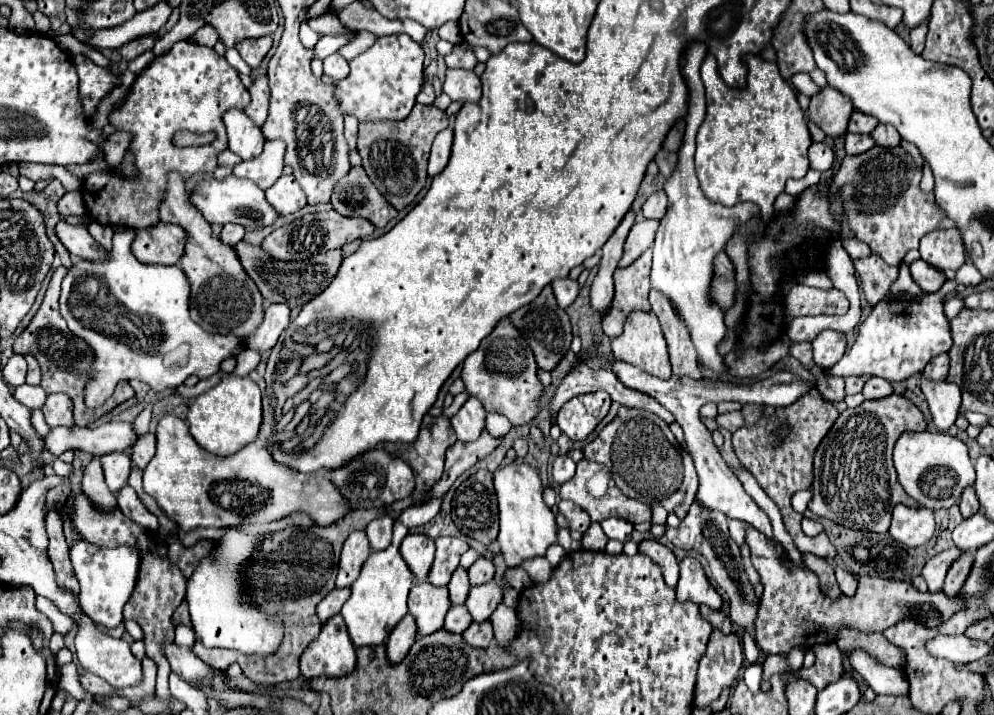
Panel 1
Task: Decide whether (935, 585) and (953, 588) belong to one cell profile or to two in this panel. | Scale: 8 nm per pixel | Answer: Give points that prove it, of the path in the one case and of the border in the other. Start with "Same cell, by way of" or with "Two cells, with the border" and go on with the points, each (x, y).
Two cells, with the border (943, 591), (945, 578), (947, 577), (947, 572), (949, 571), (949, 568), (951, 568), (953, 562), (956, 562), (957, 558), (960, 558), (964, 553)

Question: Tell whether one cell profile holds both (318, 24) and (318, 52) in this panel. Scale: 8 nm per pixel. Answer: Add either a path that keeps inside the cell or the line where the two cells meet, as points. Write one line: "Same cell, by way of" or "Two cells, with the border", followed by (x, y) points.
Two cells, with the border (320, 37), (336, 35), (348, 36), (351, 32)

